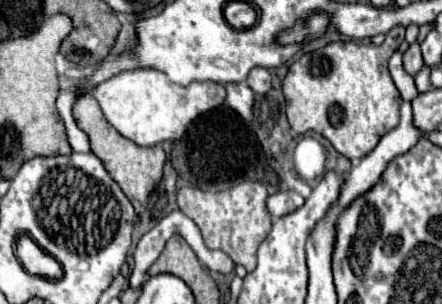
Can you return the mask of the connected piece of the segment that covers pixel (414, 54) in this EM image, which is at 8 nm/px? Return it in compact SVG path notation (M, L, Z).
M412 43L410 49L402 55L402 65L404 65L404 71L408 75L416 75L422 67L424 67L424 61L422 61L422 53L420 51L420 43Z

